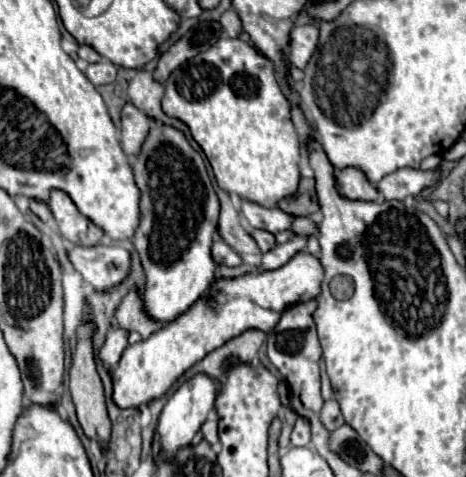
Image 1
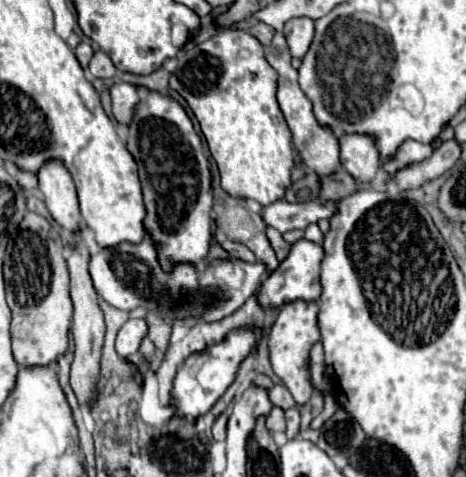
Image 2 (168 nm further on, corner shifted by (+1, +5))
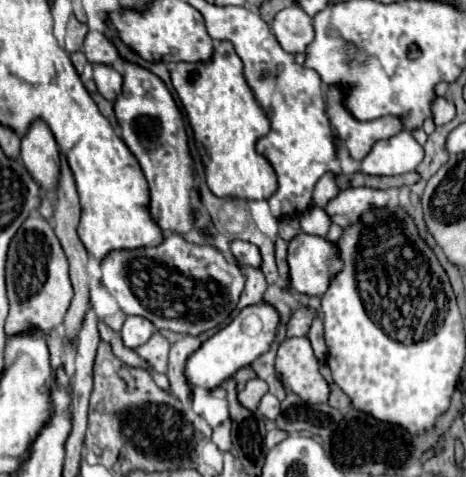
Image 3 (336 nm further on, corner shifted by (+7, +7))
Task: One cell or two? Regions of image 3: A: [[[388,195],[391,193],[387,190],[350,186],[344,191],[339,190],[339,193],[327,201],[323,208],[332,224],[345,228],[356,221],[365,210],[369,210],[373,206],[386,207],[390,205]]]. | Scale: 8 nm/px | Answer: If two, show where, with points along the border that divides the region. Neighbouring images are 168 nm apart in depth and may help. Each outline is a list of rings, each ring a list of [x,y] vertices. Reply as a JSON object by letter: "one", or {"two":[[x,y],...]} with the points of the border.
{"A":"one"}

